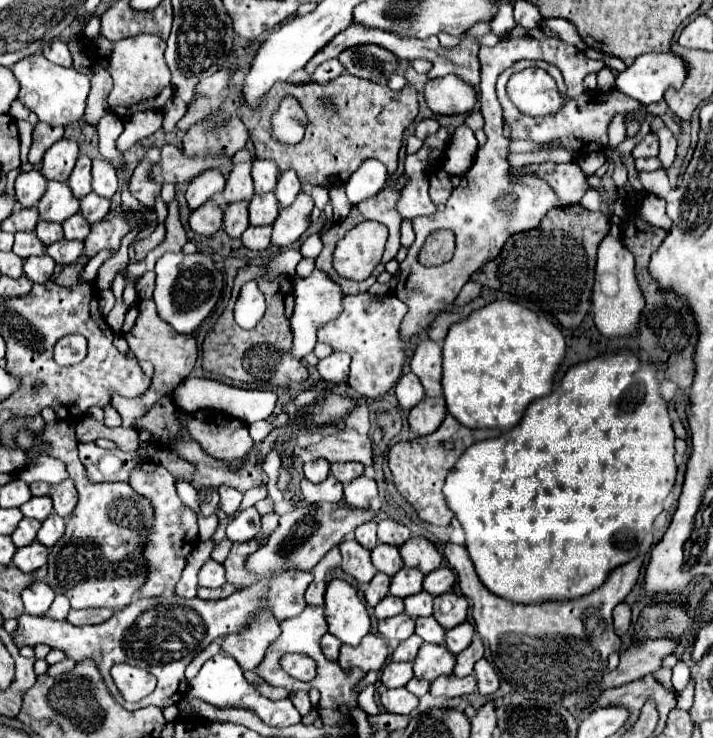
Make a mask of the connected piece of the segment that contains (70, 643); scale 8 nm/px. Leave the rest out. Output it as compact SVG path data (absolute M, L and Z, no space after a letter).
M282 572L274 574L268 580L260 580L248 588L242 588L234 592L228 598L220 600L184 600L180 596L160 596L160 598L140 598L128 604L126 608L114 612L110 620L96 626L74 626L70 622L58 622L48 616L30 616L22 614L18 618L18 628L12 632L14 644L18 648L22 646L34 646L34 644L48 644L50 648L66 650L66 656L70 656L76 662L82 662L84 658L94 658L104 682L108 684L110 694L118 704L122 704L126 710L138 710L136 704L130 704L122 698L120 690L114 686L110 668L116 662L126 662L138 668L146 668L158 678L156 690L146 696L142 702L146 706L154 704L160 708L178 704L184 694L188 692L188 682L184 678L184 668L190 664L194 656L198 656L214 638L228 636L240 632L252 618L254 612L262 608L270 608L274 616L282 622L286 618L292 618L300 614L306 608L304 592L308 584L312 582L310 572Z

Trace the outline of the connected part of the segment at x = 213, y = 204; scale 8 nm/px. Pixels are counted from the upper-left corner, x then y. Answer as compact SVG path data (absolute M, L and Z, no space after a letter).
M212 198L208 200L206 204L202 204L198 210L194 210L190 214L190 228L196 232L196 234L202 234L202 236L210 236L214 232L218 232L218 228L222 226L222 208L220 204Z

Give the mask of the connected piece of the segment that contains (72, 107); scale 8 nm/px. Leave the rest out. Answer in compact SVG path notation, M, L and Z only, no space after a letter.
M32 54L18 60L12 66L12 72L20 84L18 100L32 110L40 122L48 122L50 126L66 126L74 120L80 120L86 108L86 96L90 92L90 80L84 72L76 68L62 68L46 60L42 54Z

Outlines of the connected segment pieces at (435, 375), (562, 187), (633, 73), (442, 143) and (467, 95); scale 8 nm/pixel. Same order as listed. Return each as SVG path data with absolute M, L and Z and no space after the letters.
M430 338L420 340L410 360L410 368L420 378L428 396L442 394L442 384L440 384L442 366L440 364L442 364L442 346Z
M546 162L546 164L522 166L516 172L520 172L520 174L536 172L544 180L548 180L548 184L560 196L560 200L568 202L568 204L580 202L580 198L588 190L588 176L584 172L580 172L580 168L576 164L552 164L552 162Z
M648 52L648 54L638 56L632 66L628 66L624 72L620 72L616 76L616 88L620 92L624 92L626 96L636 98L644 106L648 106L648 104L656 104L656 102L664 100L664 92L668 88L680 90L686 76L688 76L688 64L678 54L674 54L674 52Z
M446 126L424 140L424 146L408 154L404 160L404 176L406 184L400 190L398 212L402 218L416 218L428 216L436 212L434 202L428 196L428 178L434 170L438 170L444 162L444 152L450 144L450 132Z
M454 74L434 78L424 88L426 104L436 114L466 114L476 106L476 90Z

